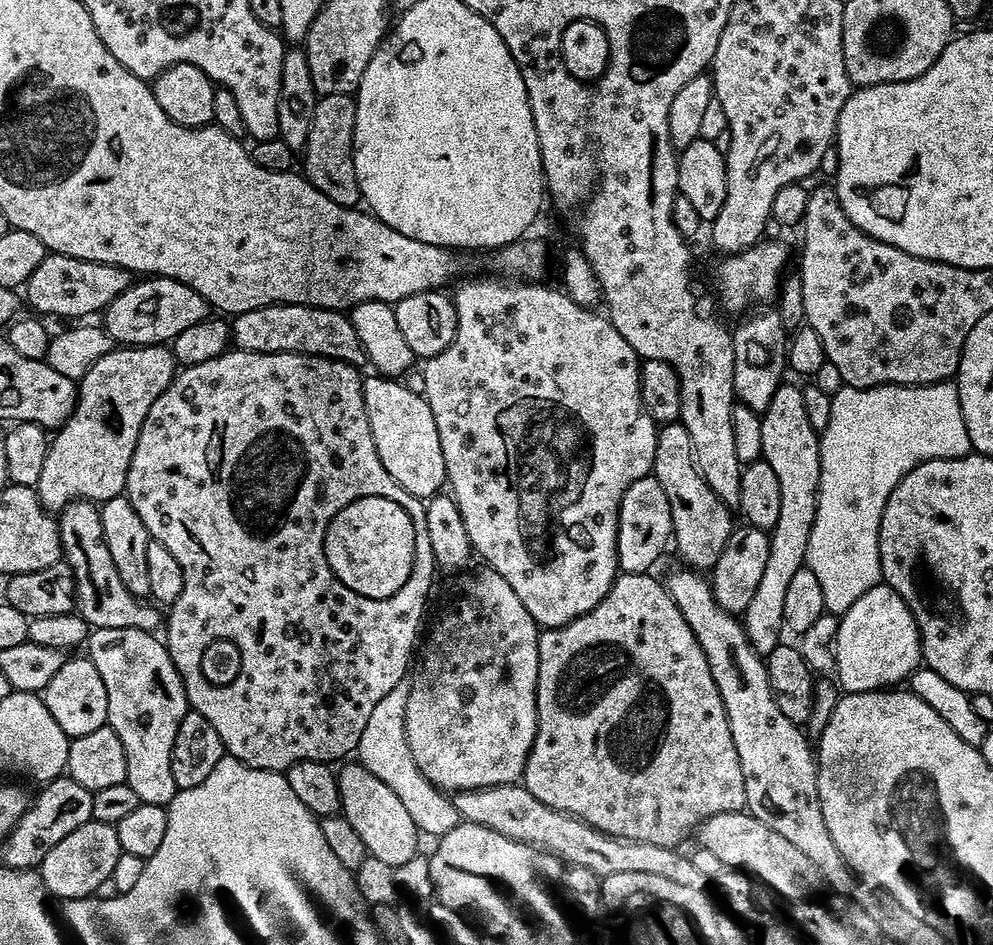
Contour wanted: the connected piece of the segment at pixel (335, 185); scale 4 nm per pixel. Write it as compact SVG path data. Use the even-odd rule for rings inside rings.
M351 95L320 96L314 106L314 118L310 122L310 138L302 153L304 159L302 172L306 179L315 188L322 190L322 194L347 208L357 207L362 200L352 157L355 117L356 101Z

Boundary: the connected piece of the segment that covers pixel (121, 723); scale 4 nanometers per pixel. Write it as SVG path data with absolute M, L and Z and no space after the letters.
M98 628L89 635L87 648L87 659L94 662L106 685L107 727L118 734L122 750L126 750L126 783L138 794L141 804L166 806L178 791L174 774L170 774L174 734L178 734L184 713L189 711L180 675L167 647L163 639L137 628Z

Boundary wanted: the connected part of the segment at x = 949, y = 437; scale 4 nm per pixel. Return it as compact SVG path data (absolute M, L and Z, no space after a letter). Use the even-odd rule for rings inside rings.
M955 383L942 384L880 384L877 388L849 388L842 386L838 391L831 393L832 405L830 406L830 422L824 432L819 433L820 438L820 493L818 494L818 506L814 518L814 530L810 530L810 542L808 543L808 558L806 567L814 572L822 586L822 597L825 603L825 613L843 614L850 610L854 602L866 594L871 587L881 583L880 574L880 516L884 512L886 502L890 494L922 462L927 460L949 460L959 456L969 455L973 451L970 442L970 434L966 430L966 422L962 418L962 406L960 395Z

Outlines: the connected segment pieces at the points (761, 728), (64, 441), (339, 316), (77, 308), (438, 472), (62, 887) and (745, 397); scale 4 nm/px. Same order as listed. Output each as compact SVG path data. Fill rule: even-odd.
M680 566L677 572L672 572L666 579L666 587L674 598L678 610L682 610L682 618L686 618L686 626L694 630L698 638L698 646L702 646L702 654L706 654L706 662L710 666L710 674L714 674L714 682L720 691L720 697L726 710L726 718L730 722L730 734L734 738L734 746L738 750L738 762L742 766L742 774L746 782L746 808L758 822L766 822L770 830L778 830L782 838L790 838L810 862L818 870L821 881L836 896L848 896L858 881L852 875L852 869L842 858L838 846L834 846L834 838L830 838L830 830L826 830L826 818L822 818L822 806L818 798L816 785L816 769L818 767L814 748L808 745L809 737L782 710L778 710L776 699L772 697L770 682L766 674L764 656L754 650L744 633L744 625L733 613L722 610L712 593L712 585L704 580L699 571L687 566Z
M116 346L79 377L74 410L68 421L55 429L46 450L46 462L42 462L42 474L34 485L47 512L58 514L70 502L103 502L125 495L126 474L130 470L130 458L134 456L142 422L150 406L154 406L158 394L170 386L177 371L178 365L171 347Z
M271 304L258 310L237 312L230 320L230 340L242 352L297 352L357 366L366 360L362 342L358 342L351 319L343 311L312 308L309 304Z
M52 252L38 262L38 270L30 274L26 291L28 304L33 313L41 317L48 316L88 316L91 312L103 313L108 304L122 294L134 282L133 273L127 268L119 268L113 264L103 264L93 260L83 260L67 256L61 252Z
M379 374L365 375L364 401L366 418L370 422L370 434L374 434L374 446L386 474L410 494L431 498L445 487L442 442L438 442L438 426L434 426L434 414L419 391L416 392L399 379Z
M87 820L78 830L74 830L39 864L38 871L49 896L57 901L86 900L97 889L97 885L112 877L114 866L120 857L120 843L115 824L103 824L97 820Z
M772 310L772 312L760 312L757 316L752 315L745 315L741 319L745 320L732 332L734 346L732 394L739 403L763 414L766 406L770 406L770 401L774 398L774 390L778 390L785 379L790 332L782 326L779 311Z

